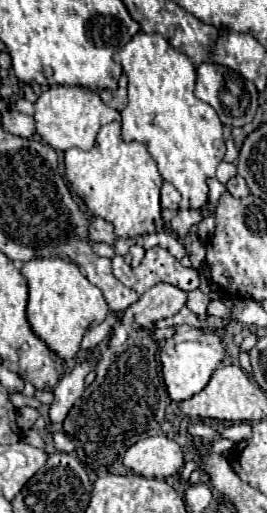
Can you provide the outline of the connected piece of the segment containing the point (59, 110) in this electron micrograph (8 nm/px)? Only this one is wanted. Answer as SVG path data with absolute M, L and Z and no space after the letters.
M51 86L45 90L37 102L35 102L35 128L37 134L45 144L49 144L55 150L69 150L69 148L81 148L91 150L95 144L95 136L101 126L119 120L119 112L103 104L97 92L83 88L83 86Z

